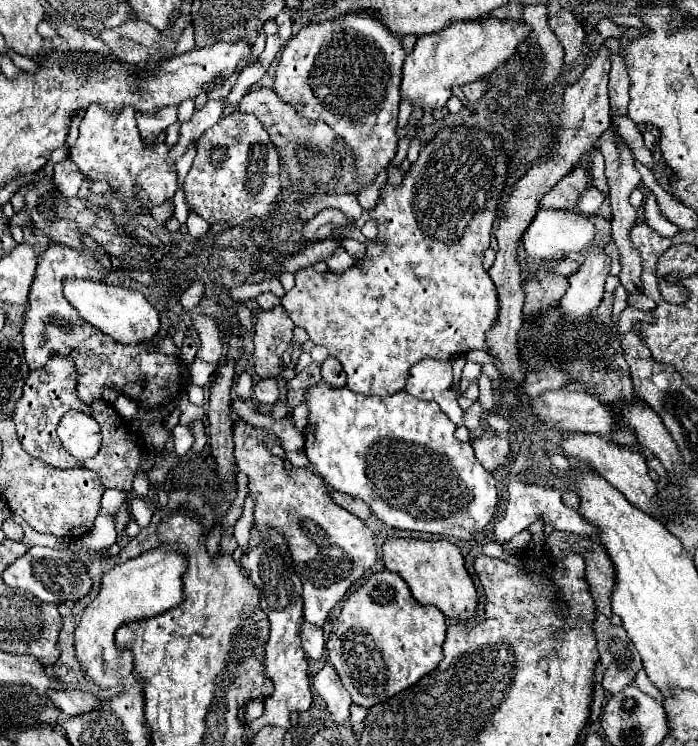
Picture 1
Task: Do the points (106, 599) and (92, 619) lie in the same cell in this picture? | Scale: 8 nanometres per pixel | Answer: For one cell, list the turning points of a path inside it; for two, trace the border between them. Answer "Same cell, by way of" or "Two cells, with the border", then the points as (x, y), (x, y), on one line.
Same cell, by way of (102, 611)

